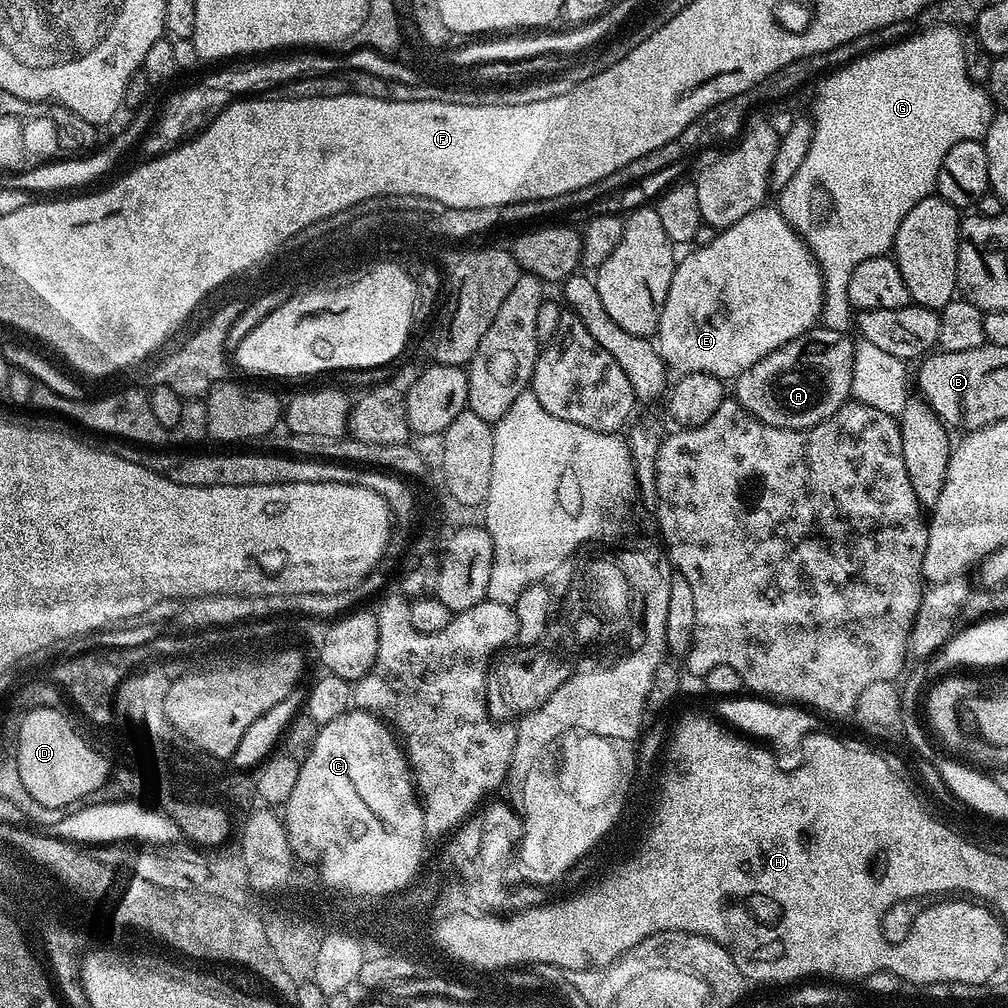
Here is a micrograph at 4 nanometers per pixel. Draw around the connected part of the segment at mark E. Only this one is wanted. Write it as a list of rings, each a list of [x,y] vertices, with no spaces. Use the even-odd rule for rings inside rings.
[[[751,212],[744,222],[717,231],[710,246],[693,247],[691,251],[677,263],[670,278],[658,329],[660,354],[673,373],[705,372],[728,382],[766,354],[817,327],[824,310],[824,276],[816,255],[796,232],[758,234],[758,214]]]

